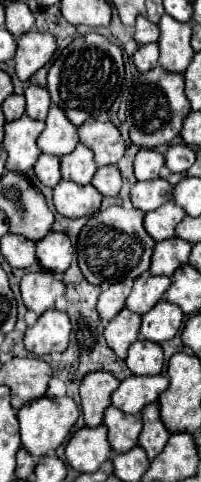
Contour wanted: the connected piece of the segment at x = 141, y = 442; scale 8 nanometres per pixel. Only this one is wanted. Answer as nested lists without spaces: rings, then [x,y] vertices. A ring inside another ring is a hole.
[[[152,402],[148,404],[144,410],[142,410],[142,422],[144,422],[144,428],[140,432],[140,438],[138,438],[138,446],[142,446],[148,454],[148,460],[154,460],[162,448],[166,446],[168,438],[170,438],[170,432],[164,428],[164,424],[160,422],[160,416],[158,416],[158,404]]]

